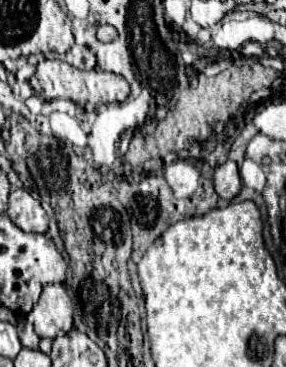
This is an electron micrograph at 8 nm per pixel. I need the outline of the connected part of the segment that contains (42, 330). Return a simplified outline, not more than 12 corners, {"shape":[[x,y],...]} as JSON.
{"shape":[[64,283],[44,287],[28,315],[40,337],[72,329],[72,299]]}

